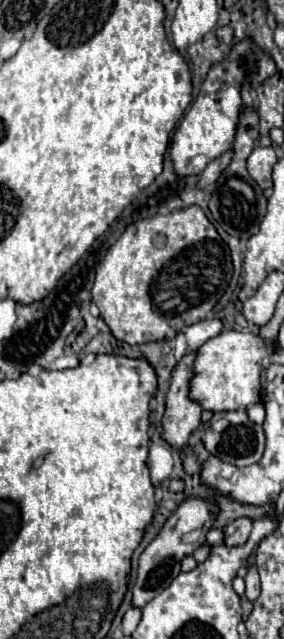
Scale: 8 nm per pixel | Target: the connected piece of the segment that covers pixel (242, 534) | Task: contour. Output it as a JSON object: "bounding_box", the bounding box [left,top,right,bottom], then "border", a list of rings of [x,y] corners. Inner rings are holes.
{"bounding_box":[223,518,251,546],"border":[[[239,518],[233,524],[229,524],[223,530],[223,534],[225,534],[225,540],[223,540],[225,546],[243,546],[251,534],[251,522],[247,518]]]}

